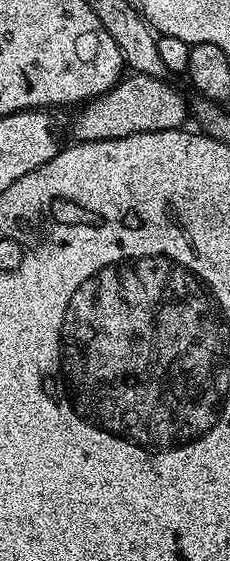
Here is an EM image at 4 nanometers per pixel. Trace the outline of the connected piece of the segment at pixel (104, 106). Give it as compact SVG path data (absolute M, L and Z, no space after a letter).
M131 74L120 79L119 83L114 84L105 94L86 101L85 107L79 110L81 111L79 117L71 124L70 139L84 144L85 142L97 142L98 140L116 140L142 132L160 132L161 130L183 128L186 125L186 120L189 120L189 100L188 97L183 97L173 85L174 83L166 80L158 80L138 74Z

